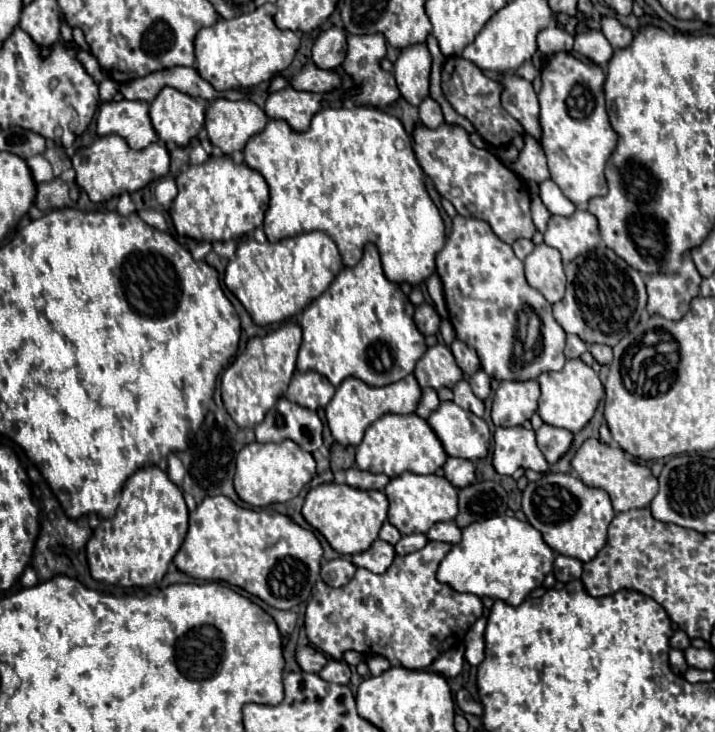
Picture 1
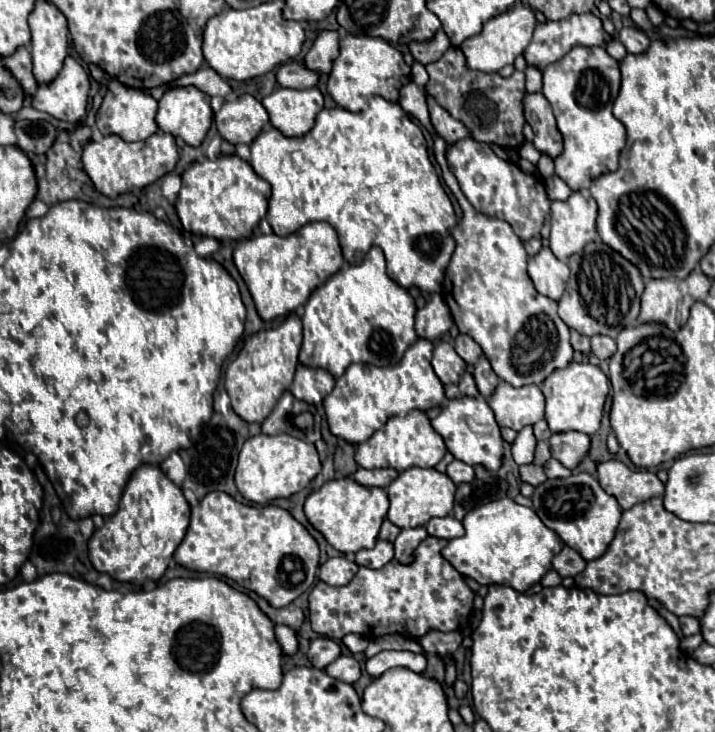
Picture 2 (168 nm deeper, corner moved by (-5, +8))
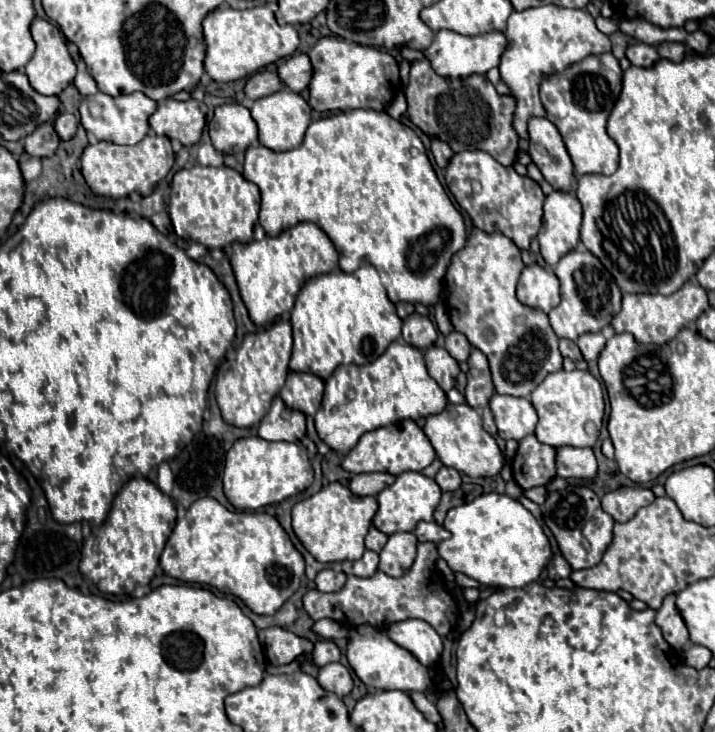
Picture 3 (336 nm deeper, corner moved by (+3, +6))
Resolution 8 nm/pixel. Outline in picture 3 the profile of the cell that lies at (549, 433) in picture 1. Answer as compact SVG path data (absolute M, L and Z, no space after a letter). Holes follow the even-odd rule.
M556 448L556 474L562 478L592 478L598 470L592 448Z

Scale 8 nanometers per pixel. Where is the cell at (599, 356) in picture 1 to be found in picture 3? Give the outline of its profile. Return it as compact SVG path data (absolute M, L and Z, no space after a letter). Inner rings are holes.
M598 332L598 334L582 334L578 340L576 340L578 348L582 350L582 356L584 360L598 360L604 344L606 344L606 338Z

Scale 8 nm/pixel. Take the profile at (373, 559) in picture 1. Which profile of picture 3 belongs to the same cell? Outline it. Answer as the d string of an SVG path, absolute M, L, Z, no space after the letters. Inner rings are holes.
M366 550L360 560L354 560L354 562L346 560L346 562L342 562L342 570L344 570L344 574L370 578L378 570L378 554Z

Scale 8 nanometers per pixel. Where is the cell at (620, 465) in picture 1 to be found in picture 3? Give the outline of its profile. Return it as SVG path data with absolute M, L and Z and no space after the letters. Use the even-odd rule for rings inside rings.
M620 486L614 492L606 492L602 496L602 508L616 520L626 522L630 520L638 508L648 506L654 500L650 488L644 486Z

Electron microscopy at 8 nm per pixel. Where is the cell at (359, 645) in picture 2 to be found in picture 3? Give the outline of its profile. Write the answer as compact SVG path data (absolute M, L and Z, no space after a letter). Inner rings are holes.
M328 618L314 622L314 632L320 634L322 638L328 638L328 640L348 638L348 630L346 630L342 624L338 624L338 622L334 622L334 620L328 620Z

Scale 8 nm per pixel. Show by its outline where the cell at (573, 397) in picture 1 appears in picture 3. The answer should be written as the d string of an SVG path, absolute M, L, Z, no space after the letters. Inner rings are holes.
M558 370L532 392L532 404L538 412L536 438L550 446L594 446L604 418L604 394L600 382L588 370Z

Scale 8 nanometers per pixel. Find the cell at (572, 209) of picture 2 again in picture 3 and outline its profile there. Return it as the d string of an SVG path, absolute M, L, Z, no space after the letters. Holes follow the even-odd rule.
M556 190L546 196L538 242L540 254L550 268L554 268L566 252L578 246L580 226L582 226L582 204L578 204L576 196L562 190Z

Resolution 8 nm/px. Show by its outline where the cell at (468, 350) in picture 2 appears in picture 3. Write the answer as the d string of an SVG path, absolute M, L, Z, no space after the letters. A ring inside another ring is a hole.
M450 332L450 334L446 336L446 350L450 352L450 356L452 356L454 360L464 362L464 360L468 360L472 346L470 346L470 342L468 342L468 338L466 338L464 334L460 334L460 332Z

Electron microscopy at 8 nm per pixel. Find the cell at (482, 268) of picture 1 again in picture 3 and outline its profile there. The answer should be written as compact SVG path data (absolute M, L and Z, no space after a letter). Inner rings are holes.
M476 226L470 230L466 246L452 256L444 276L444 304L456 332L462 332L474 348L478 348L490 362L492 382L496 392L528 398L530 392L550 374L562 368L562 354L558 350L558 336L550 326L548 314L522 304L516 298L516 282L524 268L520 250L502 232L482 232Z

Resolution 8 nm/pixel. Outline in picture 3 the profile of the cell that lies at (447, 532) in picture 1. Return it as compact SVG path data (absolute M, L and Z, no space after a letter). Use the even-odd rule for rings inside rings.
M434 520L432 522L420 522L416 526L414 534L420 542L434 542L434 544L438 544L438 542L446 540L446 536L450 536L450 532L446 532L446 528L436 524Z

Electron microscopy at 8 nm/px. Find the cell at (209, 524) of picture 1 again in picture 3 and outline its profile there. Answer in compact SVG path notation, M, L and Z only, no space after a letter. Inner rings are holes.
M196 500L174 526L160 556L168 576L200 582L238 596L254 614L274 614L300 586L304 558L280 522L266 512L230 512L218 500Z

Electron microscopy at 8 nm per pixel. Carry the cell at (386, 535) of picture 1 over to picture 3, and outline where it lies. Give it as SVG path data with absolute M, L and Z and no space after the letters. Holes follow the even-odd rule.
M372 526L370 532L368 532L368 536L366 536L366 548L368 550L374 550L374 552L380 552L384 548L386 540L388 540L388 536L384 532L380 532L378 528Z

